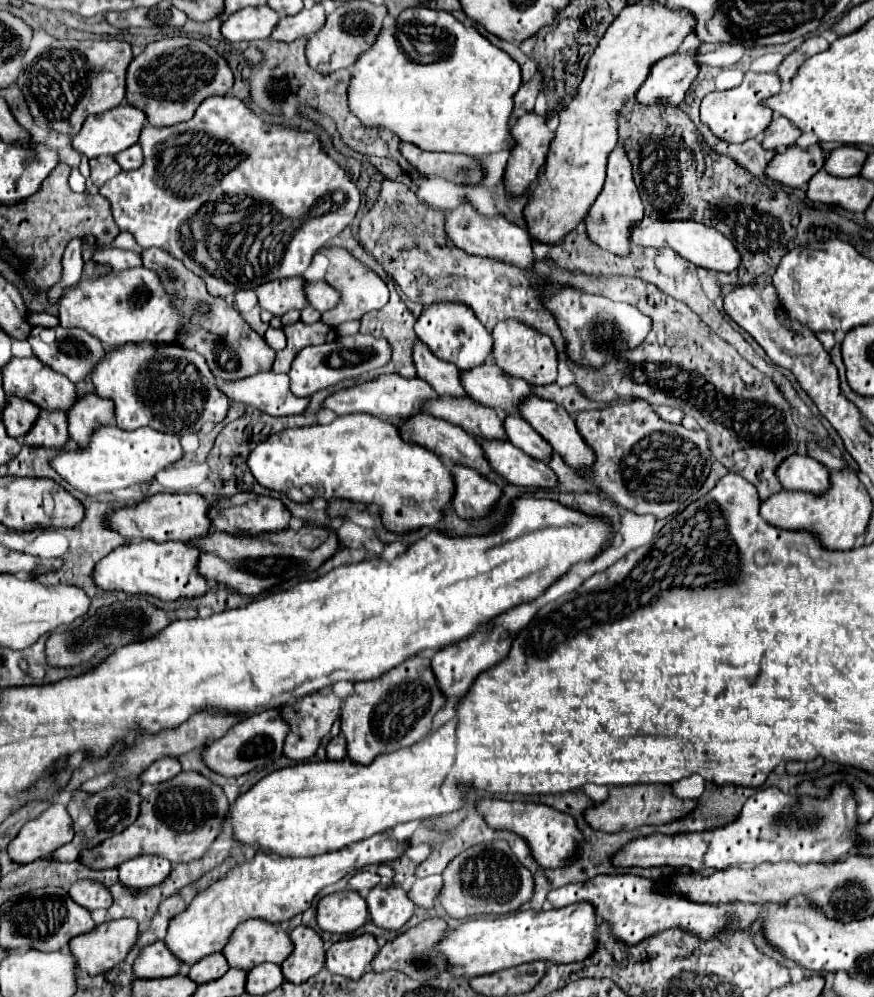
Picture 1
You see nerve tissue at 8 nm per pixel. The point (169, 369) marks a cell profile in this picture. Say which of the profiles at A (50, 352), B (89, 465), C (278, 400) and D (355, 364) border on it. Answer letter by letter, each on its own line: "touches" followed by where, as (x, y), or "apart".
A: touches (97, 362)
B: touches (142, 427)
C: touches (222, 392)
D: apart

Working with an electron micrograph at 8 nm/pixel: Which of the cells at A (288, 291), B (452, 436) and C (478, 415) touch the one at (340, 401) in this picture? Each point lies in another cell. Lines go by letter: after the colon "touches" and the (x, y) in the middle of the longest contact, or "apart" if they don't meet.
A: apart
B: touches (409, 418)
C: touches (430, 398)

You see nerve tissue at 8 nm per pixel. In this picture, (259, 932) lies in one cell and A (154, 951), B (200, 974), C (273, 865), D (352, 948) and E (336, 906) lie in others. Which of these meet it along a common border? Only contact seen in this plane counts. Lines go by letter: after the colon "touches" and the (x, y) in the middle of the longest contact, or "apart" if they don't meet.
A: apart
B: touches (226, 959)
C: touches (245, 922)
D: apart
E: apart

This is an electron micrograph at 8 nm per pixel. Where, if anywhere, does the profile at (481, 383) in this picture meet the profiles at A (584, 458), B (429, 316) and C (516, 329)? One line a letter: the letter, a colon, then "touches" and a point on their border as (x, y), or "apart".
A: touches (520, 403)
B: touches (475, 366)
C: touches (511, 375)

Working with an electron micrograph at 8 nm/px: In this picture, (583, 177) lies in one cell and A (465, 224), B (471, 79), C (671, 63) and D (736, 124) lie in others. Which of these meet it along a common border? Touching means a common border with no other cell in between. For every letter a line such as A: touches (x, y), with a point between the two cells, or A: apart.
A: touches (528, 233)
B: apart
C: touches (651, 68)
D: apart

